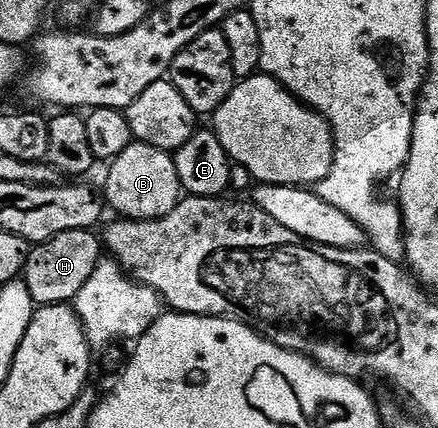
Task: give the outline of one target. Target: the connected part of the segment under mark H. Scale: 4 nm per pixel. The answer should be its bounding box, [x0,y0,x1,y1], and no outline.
[25,230,101,305]

